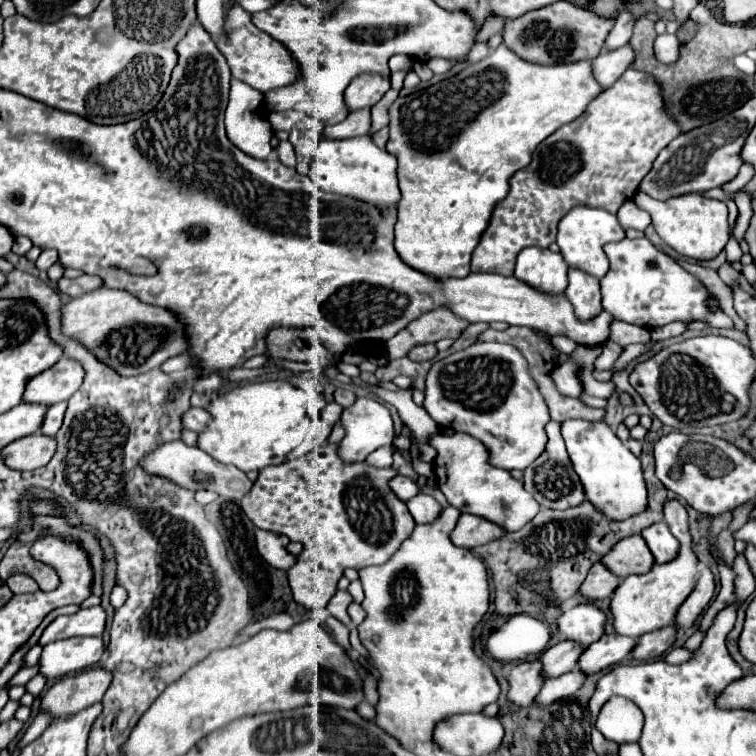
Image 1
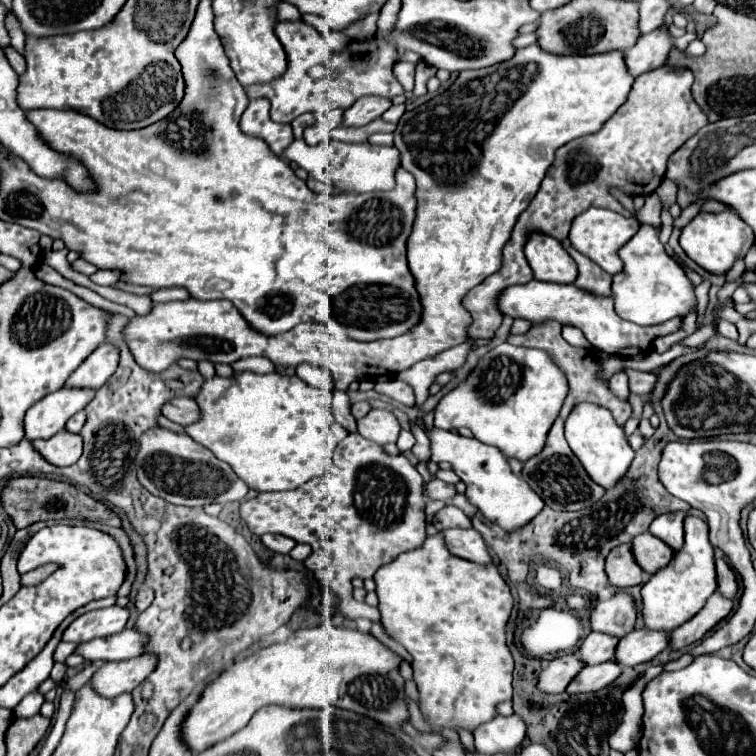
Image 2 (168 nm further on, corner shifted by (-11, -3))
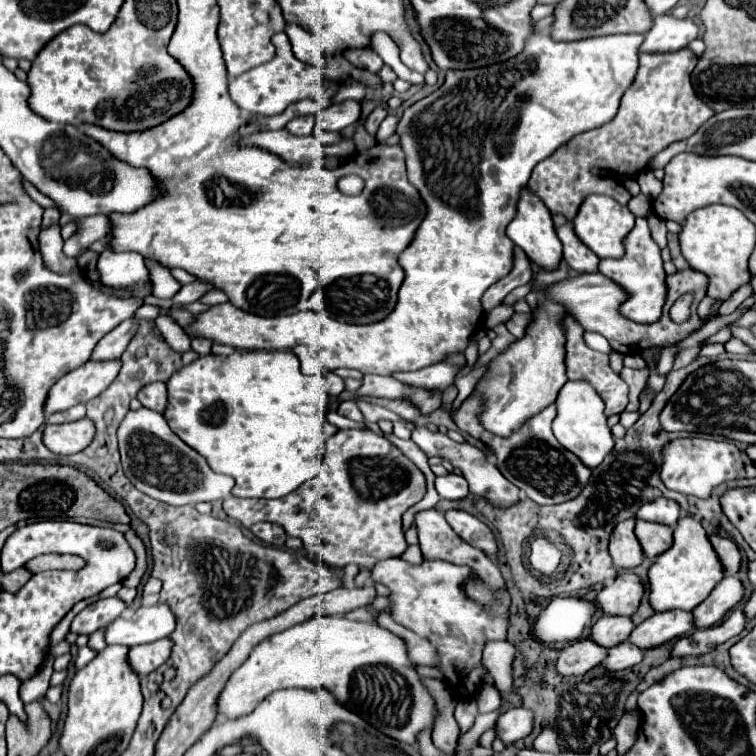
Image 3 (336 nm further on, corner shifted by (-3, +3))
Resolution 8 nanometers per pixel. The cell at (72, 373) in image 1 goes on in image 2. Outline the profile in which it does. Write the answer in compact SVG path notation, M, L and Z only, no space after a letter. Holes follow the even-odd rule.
M112 343L100 345L82 365L76 369L70 379L68 387L102 387L110 375L114 375L120 361L120 351Z

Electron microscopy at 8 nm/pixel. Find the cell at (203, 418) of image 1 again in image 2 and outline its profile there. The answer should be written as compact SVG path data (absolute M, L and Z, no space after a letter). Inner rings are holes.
M174 397L162 405L162 415L186 427L188 423L196 423L198 407L196 407L196 401L190 397Z

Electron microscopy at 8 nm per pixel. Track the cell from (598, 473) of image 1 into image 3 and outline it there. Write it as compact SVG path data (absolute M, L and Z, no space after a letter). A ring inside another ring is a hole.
M568 381L560 389L556 407L558 407L558 415L552 423L556 439L568 451L572 451L588 469L596 469L614 445L614 439L608 427L608 417L604 415L604 401L586 381Z

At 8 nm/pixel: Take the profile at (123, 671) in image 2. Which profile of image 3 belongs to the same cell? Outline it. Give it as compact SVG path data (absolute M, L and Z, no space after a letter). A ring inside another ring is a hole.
M168 639L136 645L128 651L128 665L132 665L132 669L136 669L136 673L140 675L148 675L170 657L170 649L172 641Z

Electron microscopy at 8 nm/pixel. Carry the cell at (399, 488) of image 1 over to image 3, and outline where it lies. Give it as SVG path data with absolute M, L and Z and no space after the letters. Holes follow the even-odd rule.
M448 473L446 477L436 477L436 491L442 499L464 499L468 495L468 483L462 475Z

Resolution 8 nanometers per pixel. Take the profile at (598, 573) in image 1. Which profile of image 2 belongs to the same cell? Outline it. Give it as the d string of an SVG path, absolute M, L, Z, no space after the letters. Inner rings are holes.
M630 543L618 545L610 551L610 555L606 557L606 575L610 579L610 585L618 589L626 589L642 583L644 571L636 563Z

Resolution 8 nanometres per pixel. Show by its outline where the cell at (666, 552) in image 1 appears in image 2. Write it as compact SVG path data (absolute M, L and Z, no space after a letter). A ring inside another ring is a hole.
M676 511L676 513L664 513L658 515L652 525L650 531L652 535L660 537L664 543L668 543L674 551L678 551L684 543L684 529L682 529L682 521L684 521L686 513L684 511Z

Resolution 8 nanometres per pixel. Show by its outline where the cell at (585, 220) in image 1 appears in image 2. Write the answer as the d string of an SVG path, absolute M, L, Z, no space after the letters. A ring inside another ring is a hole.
M590 207L588 211L584 211L582 215L578 215L574 219L572 229L570 229L570 241L580 253L584 253L594 263L598 263L606 273L614 275L614 273L620 273L624 267L622 259L618 257L618 249L624 243L628 243L638 233L638 229L640 229L640 221L636 217L624 217L624 215L610 211L610 209Z

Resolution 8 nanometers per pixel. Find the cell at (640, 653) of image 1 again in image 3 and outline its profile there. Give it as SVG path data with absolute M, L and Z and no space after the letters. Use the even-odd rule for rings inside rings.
M724 577L712 593L692 611L694 627L712 627L716 625L734 605L742 601L744 589L738 577Z

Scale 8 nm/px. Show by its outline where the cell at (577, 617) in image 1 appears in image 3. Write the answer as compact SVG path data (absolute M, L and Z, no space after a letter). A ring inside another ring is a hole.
M622 573L610 587L604 587L594 603L602 609L604 615L622 615L632 617L640 605L644 587L634 573Z

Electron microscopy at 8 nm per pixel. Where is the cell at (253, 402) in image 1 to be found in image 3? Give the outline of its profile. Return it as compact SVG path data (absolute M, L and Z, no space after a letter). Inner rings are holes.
M238 351L230 357L198 357L194 363L178 369L166 385L168 407L164 417L170 429L192 449L202 453L212 469L230 475L236 481L232 495L278 499L320 473L324 457L324 421L330 395L324 389L322 377L308 377L300 373L300 361L292 351ZM294 419L296 451L300 449L300 459L298 453L294 459Z

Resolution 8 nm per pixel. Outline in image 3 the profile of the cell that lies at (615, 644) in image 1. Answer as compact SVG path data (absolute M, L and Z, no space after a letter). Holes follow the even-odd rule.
M664 611L654 613L650 619L636 625L628 637L638 649L650 649L662 645L674 637L680 637L692 629L692 613L686 611Z

